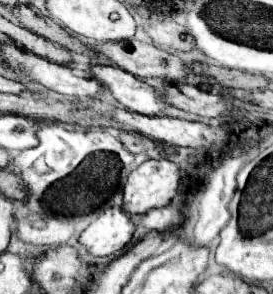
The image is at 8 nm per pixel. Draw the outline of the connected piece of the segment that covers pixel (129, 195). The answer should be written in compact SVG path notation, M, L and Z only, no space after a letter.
M151 159L129 173L123 187L123 211L139 215L155 207L165 207L179 185L179 167L167 159Z

